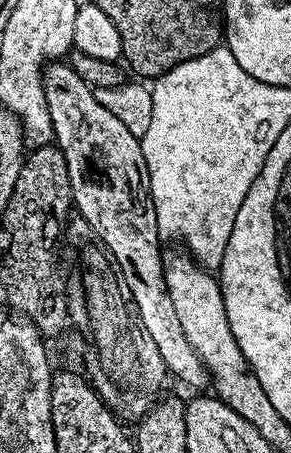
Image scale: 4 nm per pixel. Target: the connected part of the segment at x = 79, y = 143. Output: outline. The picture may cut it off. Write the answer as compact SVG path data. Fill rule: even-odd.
M69 63L47 64L42 70L42 82L46 88L48 113L52 115L54 141L58 150L66 155L68 179L74 192L72 205L77 216L90 224L99 241L105 245L107 253L114 258L124 283L128 283L128 291L132 291L140 323L144 323L144 331L148 331L152 343L156 343L156 351L160 351L160 359L164 359L167 374L173 380L175 377L180 384L194 389L190 391L205 390L202 388L211 384L210 372L204 367L200 355L196 355L192 343L188 343L173 307L172 295L168 295L168 287L164 283L164 249L158 246L158 216L154 210L154 201L150 198L150 176L144 163L140 138L132 135L132 131L128 131L128 127L124 127L124 123L120 123L112 111L102 106L100 99L96 99L94 89L80 79Z

